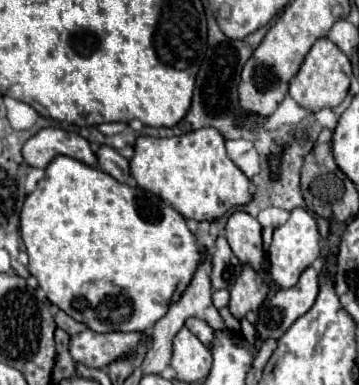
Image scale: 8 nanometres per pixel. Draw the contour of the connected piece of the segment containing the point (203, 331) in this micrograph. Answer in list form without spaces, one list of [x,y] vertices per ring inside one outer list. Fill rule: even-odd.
[[[190,317],[189,318],[189,330],[198,336],[206,346],[212,342],[212,338],[214,338],[214,330],[206,324],[206,322],[202,322],[202,320]]]

